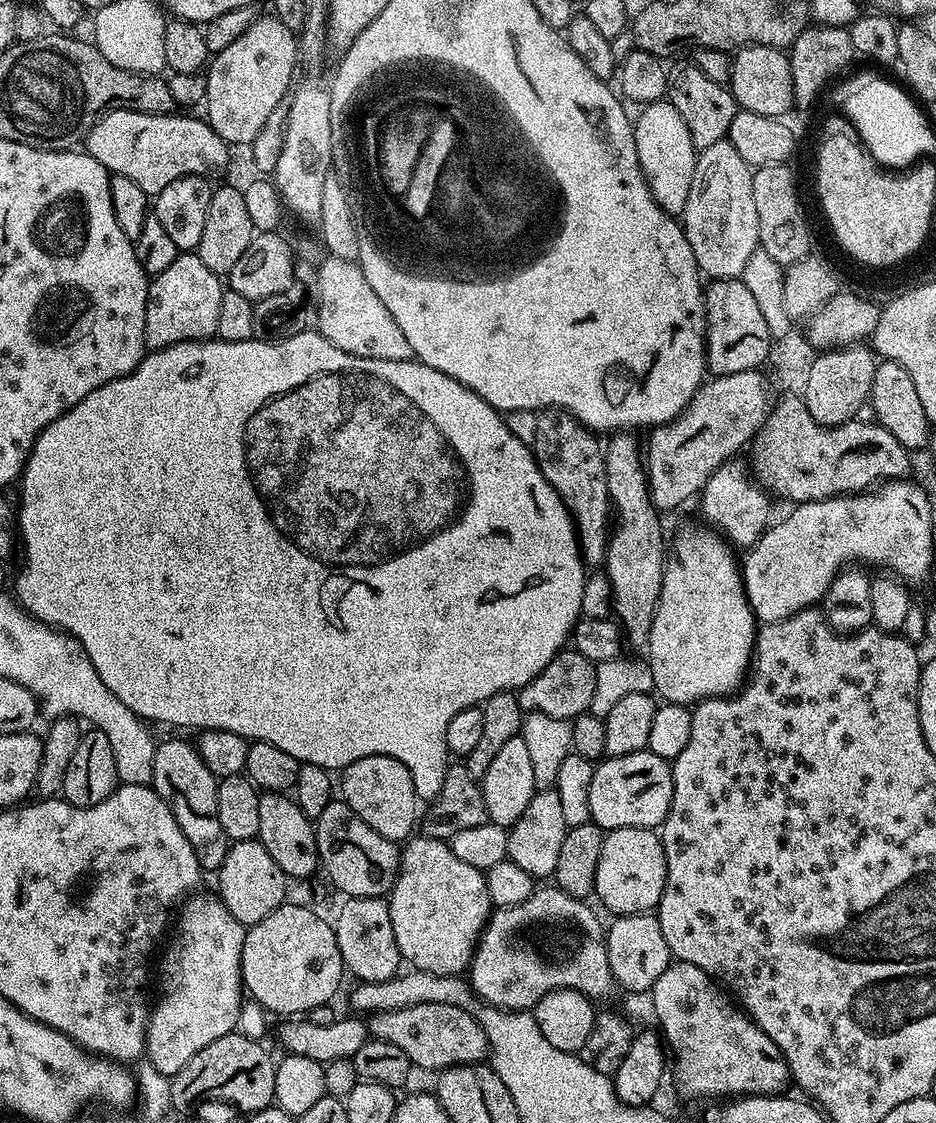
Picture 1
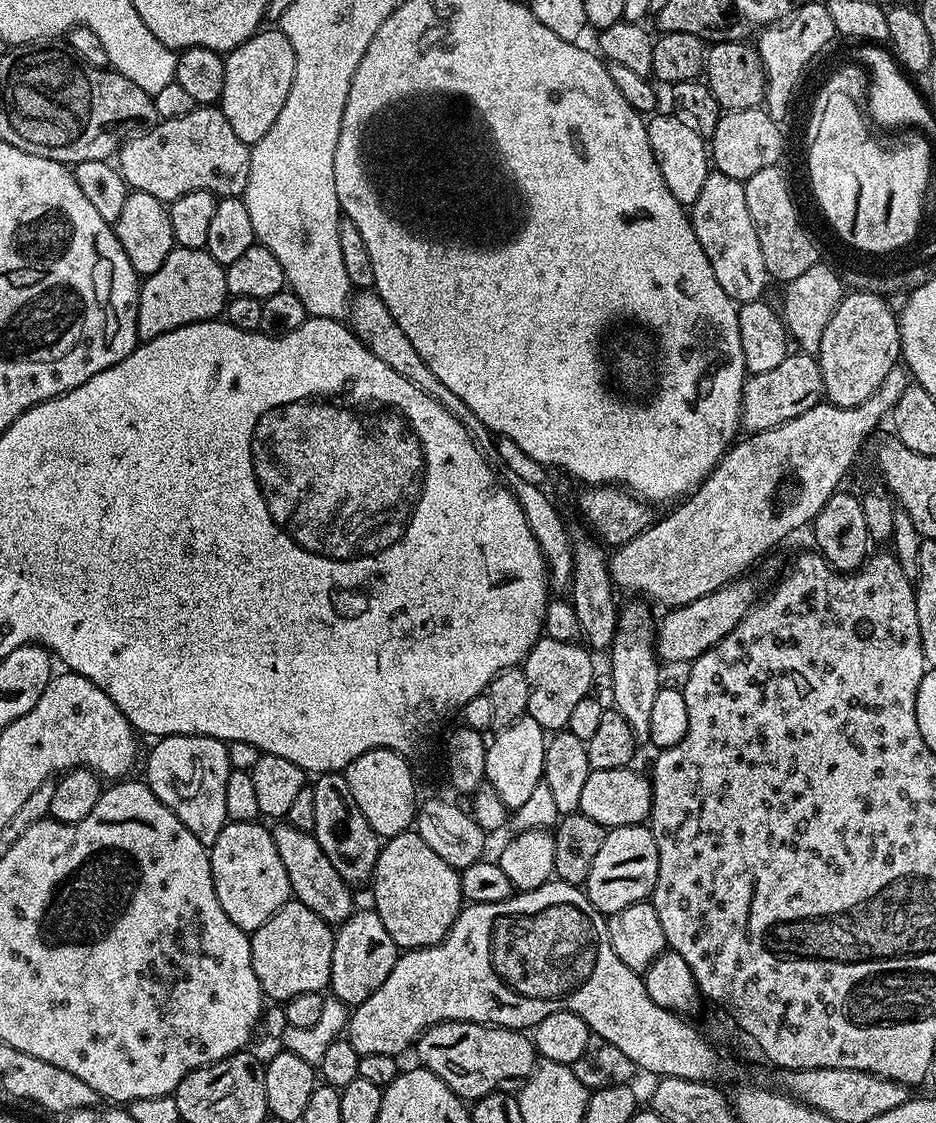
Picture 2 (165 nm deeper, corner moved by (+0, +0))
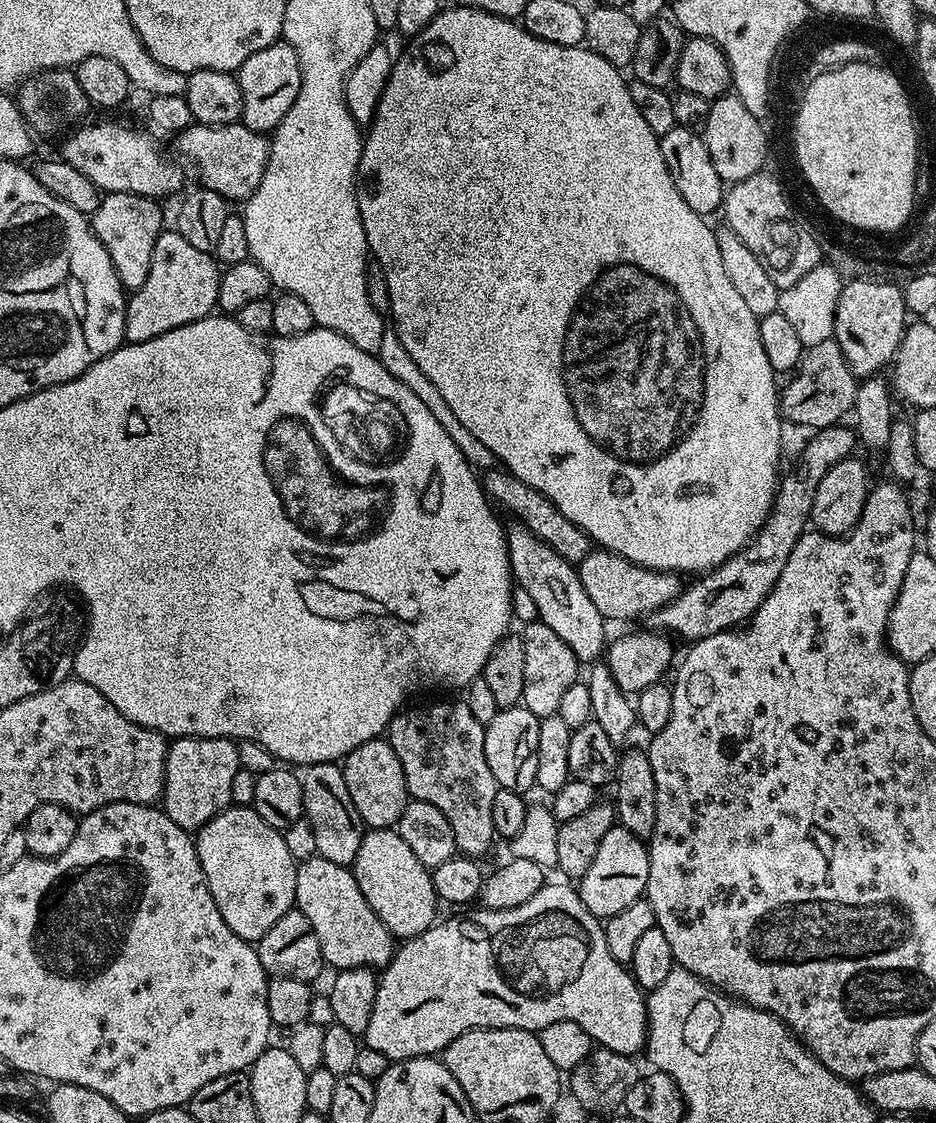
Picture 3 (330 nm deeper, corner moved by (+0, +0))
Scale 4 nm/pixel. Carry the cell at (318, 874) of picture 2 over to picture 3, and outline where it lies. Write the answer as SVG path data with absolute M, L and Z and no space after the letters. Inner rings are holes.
M319 854L299 861L296 865L295 907L302 914L306 914L306 922L314 926L322 958L329 969L380 970L392 961L394 937L380 921L378 914L370 910L370 902L362 898L358 882L345 865L330 862Z

